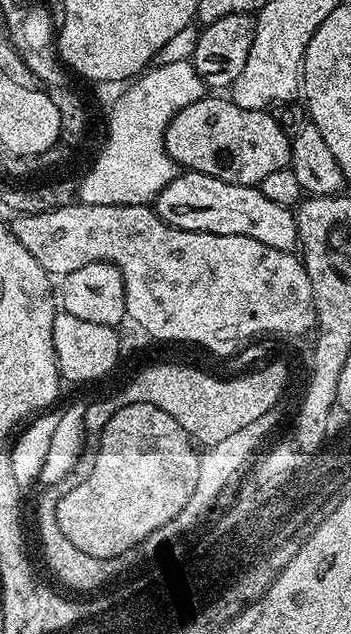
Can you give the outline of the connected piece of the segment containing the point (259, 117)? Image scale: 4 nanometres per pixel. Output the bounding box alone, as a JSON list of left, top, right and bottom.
[166,97,291,187]

